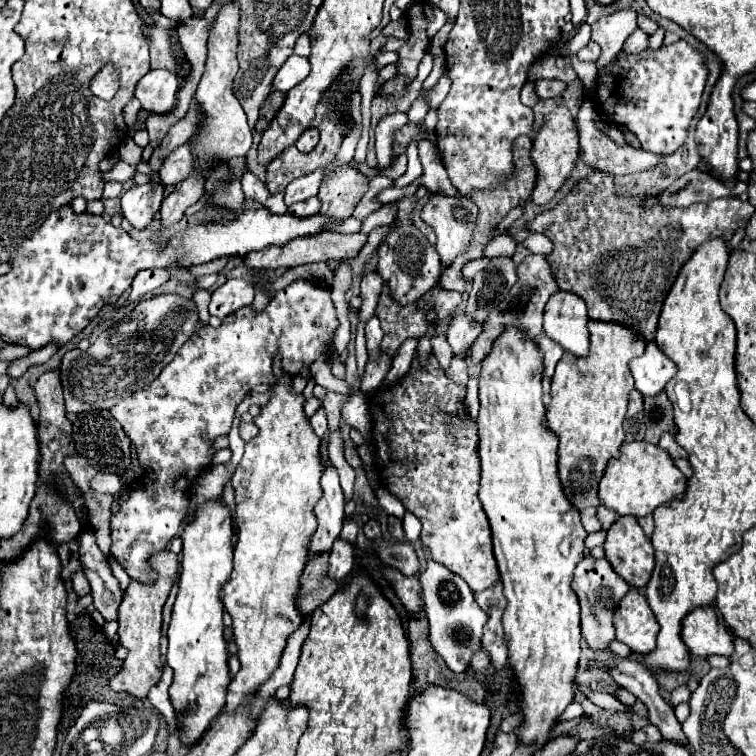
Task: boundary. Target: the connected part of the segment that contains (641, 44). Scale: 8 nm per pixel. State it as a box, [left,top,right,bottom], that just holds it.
[622,28,648,54]

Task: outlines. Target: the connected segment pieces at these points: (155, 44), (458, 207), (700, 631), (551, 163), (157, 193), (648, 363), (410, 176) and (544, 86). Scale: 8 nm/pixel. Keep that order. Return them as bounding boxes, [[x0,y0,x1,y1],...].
[[148,10,184,72],[422,196,478,270],[682,606,734,658],[532,108,580,206],[122,182,164,230],[630,340,678,396],[392,140,423,188],[536,80,566,100]]

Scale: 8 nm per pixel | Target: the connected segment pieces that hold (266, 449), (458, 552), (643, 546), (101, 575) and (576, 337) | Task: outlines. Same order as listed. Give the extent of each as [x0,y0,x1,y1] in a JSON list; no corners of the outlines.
[[220,376,322,714],[368,356,500,592],[604,516,654,588],[80,530,122,620],[544,292,588,356]]

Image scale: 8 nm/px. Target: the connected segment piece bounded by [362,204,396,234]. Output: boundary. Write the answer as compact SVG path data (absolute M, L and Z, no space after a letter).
M386 204L386 206L380 206L376 212L372 212L370 216L366 216L362 220L362 232L364 234L370 234L374 228L378 226L388 226L392 220L394 220L394 214L396 214L396 208L394 204Z

